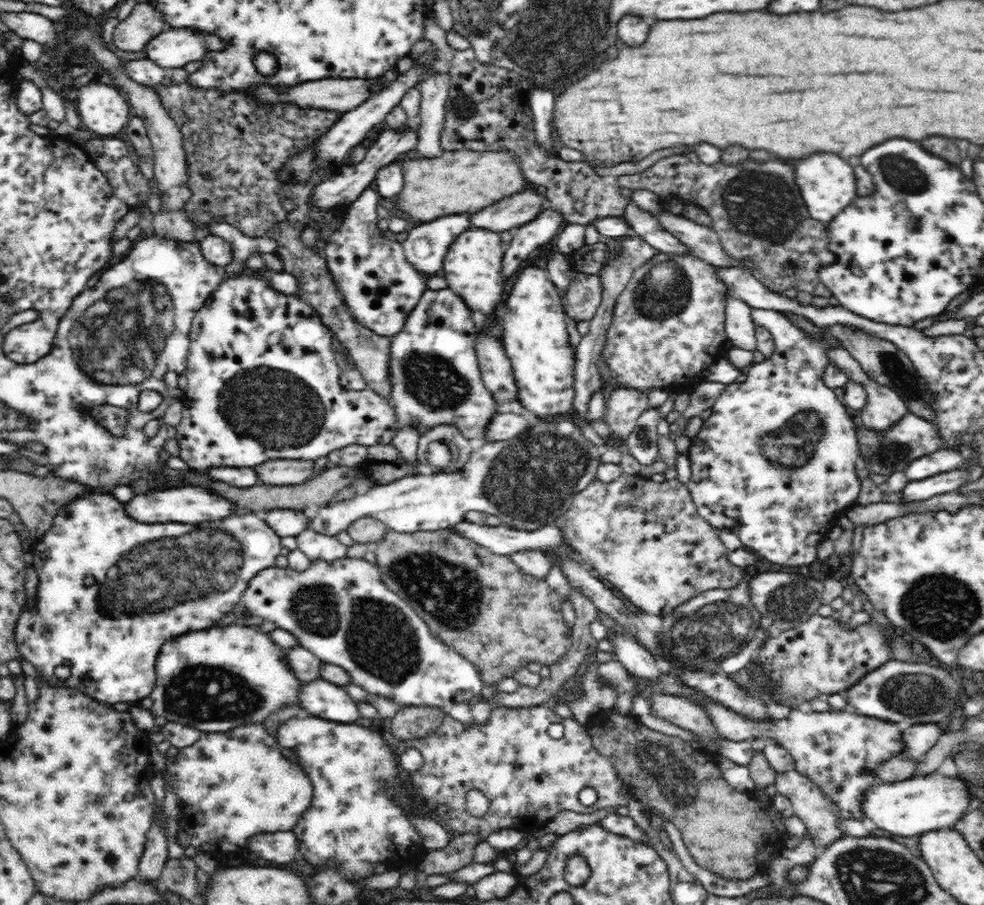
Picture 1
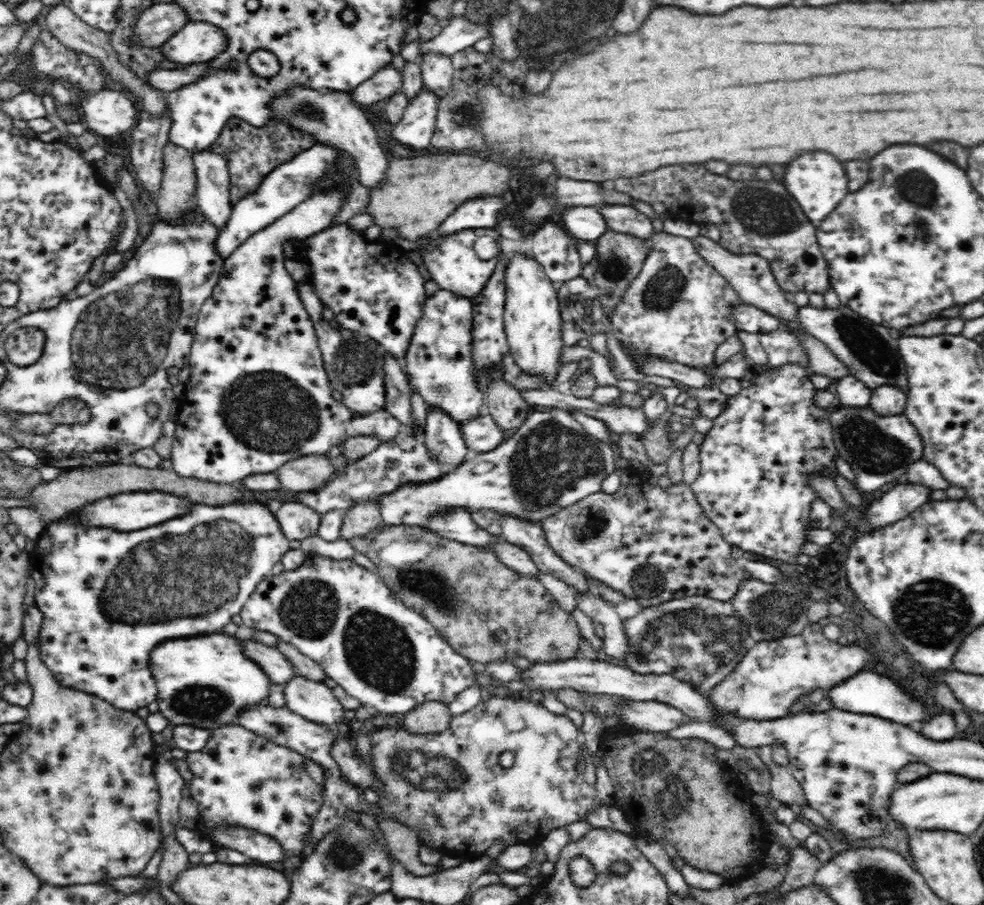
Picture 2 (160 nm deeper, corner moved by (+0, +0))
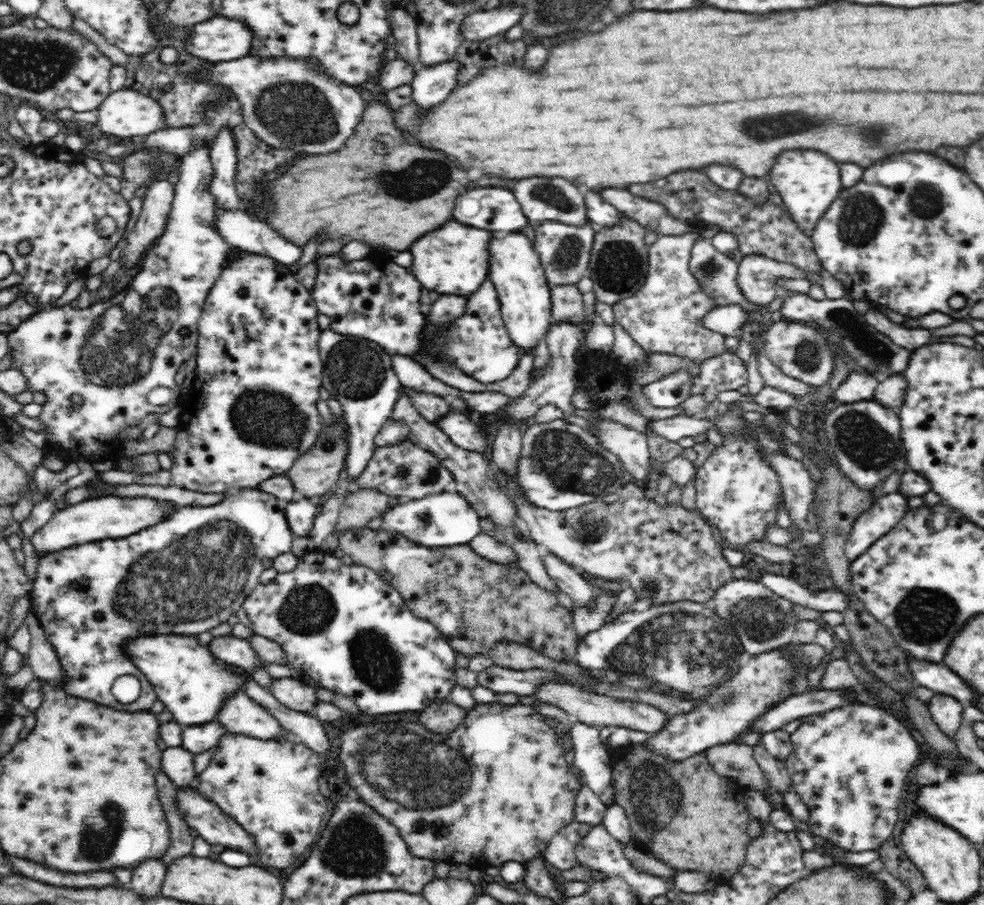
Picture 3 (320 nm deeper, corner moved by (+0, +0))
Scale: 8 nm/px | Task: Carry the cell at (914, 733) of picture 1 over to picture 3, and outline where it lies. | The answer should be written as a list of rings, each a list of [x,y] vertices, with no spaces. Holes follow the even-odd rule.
[[[936,693],[928,702],[934,722],[940,730],[949,737],[953,737],[960,728],[962,711],[966,706],[959,700],[947,694]]]

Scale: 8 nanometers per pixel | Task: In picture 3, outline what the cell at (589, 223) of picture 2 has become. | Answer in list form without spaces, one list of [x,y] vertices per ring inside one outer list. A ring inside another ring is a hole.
[[[524,178],[516,182],[514,194],[533,229],[546,221],[578,226],[586,225],[589,220],[587,206],[584,205],[583,189],[564,178]]]

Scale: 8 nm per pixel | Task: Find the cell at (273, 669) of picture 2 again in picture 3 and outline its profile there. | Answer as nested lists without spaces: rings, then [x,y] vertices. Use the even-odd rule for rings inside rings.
[[[233,635],[213,638],[207,645],[211,647],[211,653],[222,662],[239,666],[242,670],[252,673],[256,666],[264,668],[266,661],[256,657],[254,649],[247,640],[235,638]]]

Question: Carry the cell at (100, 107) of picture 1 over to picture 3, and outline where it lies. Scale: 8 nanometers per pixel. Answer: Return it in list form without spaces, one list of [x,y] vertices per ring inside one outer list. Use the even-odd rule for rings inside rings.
[[[125,88],[118,92],[111,92],[95,112],[98,115],[96,126],[106,135],[119,137],[123,141],[153,137],[156,131],[168,128],[165,124],[164,111],[158,101]]]

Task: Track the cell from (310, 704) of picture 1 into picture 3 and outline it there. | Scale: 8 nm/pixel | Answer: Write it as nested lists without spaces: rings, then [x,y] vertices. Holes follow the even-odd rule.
[[[294,677],[272,679],[268,690],[280,701],[280,704],[292,710],[300,710],[314,714],[314,706],[318,702],[316,690],[310,685],[304,685],[302,680]]]

